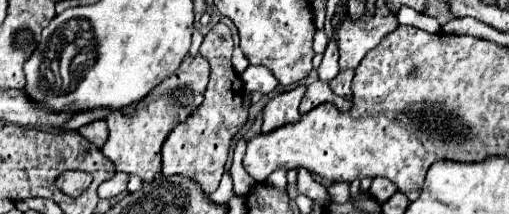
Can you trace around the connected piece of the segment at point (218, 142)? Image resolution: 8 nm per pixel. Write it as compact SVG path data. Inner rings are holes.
M222 21L216 23L202 41L200 55L210 63L210 83L204 93L202 105L182 123L178 123L166 137L162 145L162 173L164 175L190 175L206 193L214 193L218 189L220 177L224 173L226 155L232 137L238 129L246 123L248 113L242 109L244 101L244 87L240 77L234 73L232 67L232 33L228 25Z

